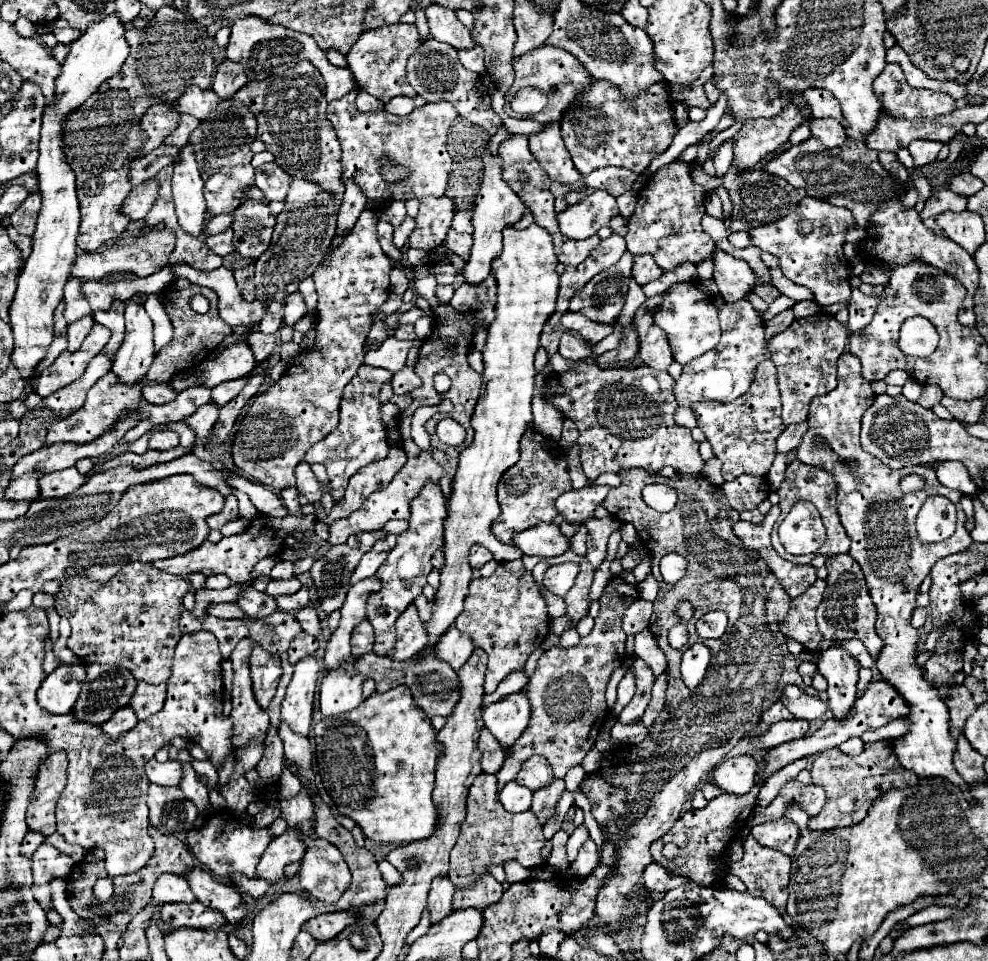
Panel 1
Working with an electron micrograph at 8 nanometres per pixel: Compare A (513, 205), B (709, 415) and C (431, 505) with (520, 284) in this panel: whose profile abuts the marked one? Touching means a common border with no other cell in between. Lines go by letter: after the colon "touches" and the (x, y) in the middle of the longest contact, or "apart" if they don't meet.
A: touches (500, 249)
B: apart
C: touches (443, 523)

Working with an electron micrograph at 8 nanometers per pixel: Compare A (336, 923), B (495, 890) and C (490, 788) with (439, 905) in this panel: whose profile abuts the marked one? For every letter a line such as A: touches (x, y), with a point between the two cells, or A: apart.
A: apart
B: touches (452, 899)
C: touches (451, 881)

